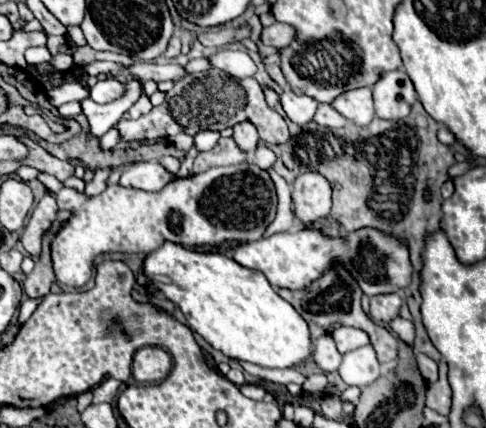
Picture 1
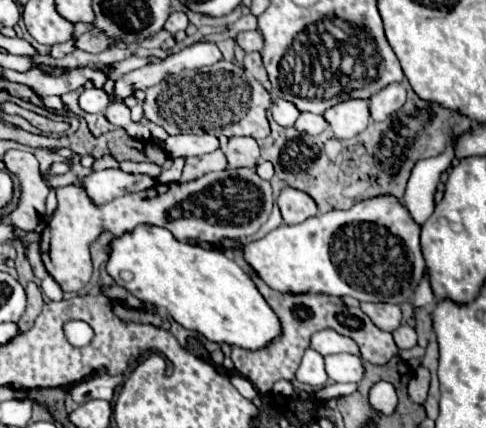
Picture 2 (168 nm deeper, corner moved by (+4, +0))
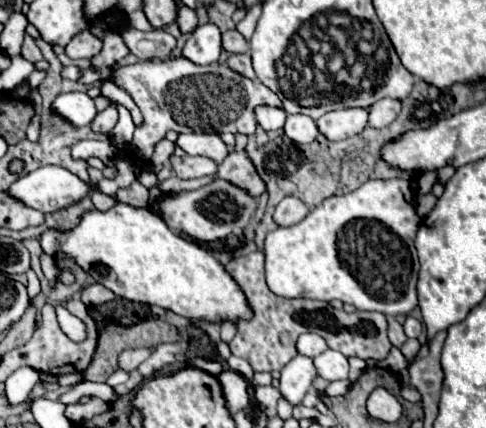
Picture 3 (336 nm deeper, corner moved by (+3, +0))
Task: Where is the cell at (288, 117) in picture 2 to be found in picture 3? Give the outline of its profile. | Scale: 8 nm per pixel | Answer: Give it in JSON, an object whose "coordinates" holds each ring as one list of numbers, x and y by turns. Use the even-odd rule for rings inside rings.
{"coordinates":[[257,106,255,108,255,120,265,132,281,130,285,124,287,114,281,108,269,108,269,106]]}

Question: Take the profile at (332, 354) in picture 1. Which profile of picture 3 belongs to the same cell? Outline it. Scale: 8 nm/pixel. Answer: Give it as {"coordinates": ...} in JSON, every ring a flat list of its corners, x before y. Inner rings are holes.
{"coordinates":[[295,356,283,370,279,378,279,392,291,404,301,404,303,396,313,388,315,372,313,360,307,356]]}

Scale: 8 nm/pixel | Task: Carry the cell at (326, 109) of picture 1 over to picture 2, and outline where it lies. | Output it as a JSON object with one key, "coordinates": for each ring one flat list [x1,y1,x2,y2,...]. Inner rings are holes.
{"coordinates":[[302,112,300,118,294,124,300,132,308,132,308,134,320,134,328,128,328,122,324,116,320,114,310,114,310,112]]}

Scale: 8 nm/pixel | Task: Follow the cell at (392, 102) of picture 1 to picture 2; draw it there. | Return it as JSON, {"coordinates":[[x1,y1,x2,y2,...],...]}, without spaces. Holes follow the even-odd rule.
{"coordinates":[[392,82,384,86,378,94,374,94,370,100,370,114,374,120,386,120,392,116,392,112,398,112,406,102,406,86,404,82]]}

